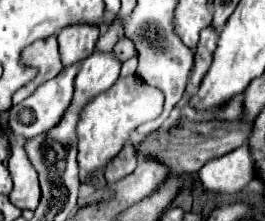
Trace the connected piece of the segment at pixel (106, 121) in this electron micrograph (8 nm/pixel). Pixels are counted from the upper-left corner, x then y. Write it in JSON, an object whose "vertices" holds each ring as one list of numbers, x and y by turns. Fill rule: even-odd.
{"vertices":[[136,76,118,78,110,90,96,96,84,108,84,114,78,122,78,150,80,150,78,164,80,168,86,170,88,174,94,174,96,170,104,168,122,150,126,140,130,140,130,132,136,126,158,118,162,114,162,108,164,108,164,94,160,90,148,86,140,78,136,80]]}

